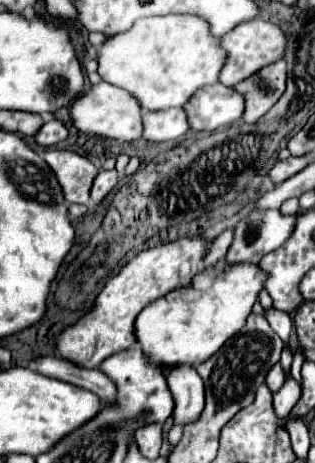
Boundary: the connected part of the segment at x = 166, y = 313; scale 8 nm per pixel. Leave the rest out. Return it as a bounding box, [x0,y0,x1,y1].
[136,259,268,367]

